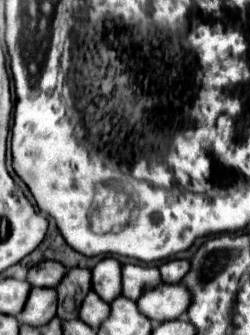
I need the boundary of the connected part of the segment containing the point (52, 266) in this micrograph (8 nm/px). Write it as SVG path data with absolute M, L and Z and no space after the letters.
M44 260L38 266L30 268L28 272L28 282L32 286L42 286L42 288L56 288L56 284L60 284L60 280L66 276L68 268L60 262L54 260Z

